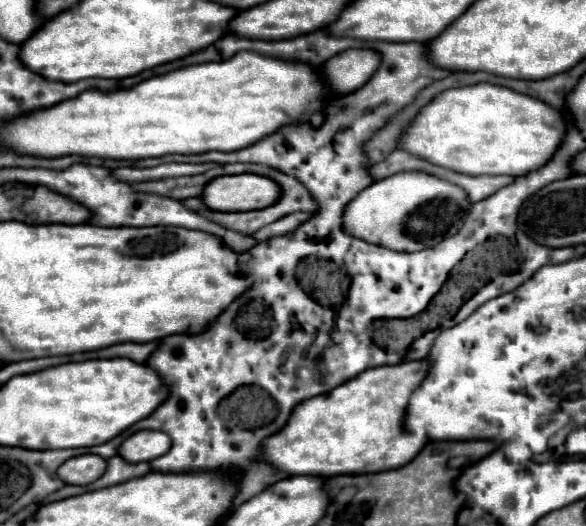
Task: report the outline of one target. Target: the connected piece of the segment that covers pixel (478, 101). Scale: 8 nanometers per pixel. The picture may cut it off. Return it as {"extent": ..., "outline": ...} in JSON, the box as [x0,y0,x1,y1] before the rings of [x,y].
{"extent":[396,83,566,175],"outline":[[[478,83],[448,89],[424,105],[398,137],[396,147],[432,165],[468,175],[522,175],[542,167],[566,133],[562,115],[512,89]]]}

